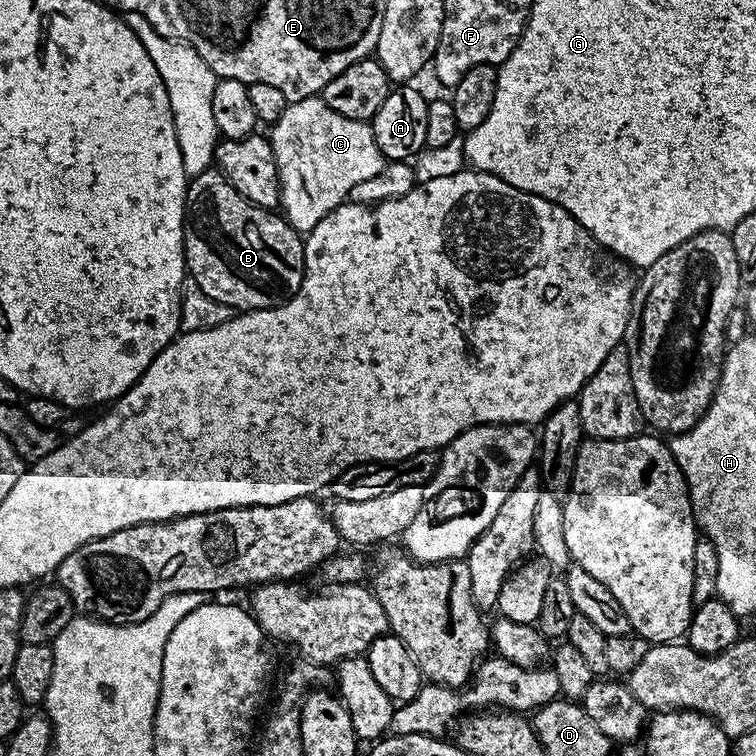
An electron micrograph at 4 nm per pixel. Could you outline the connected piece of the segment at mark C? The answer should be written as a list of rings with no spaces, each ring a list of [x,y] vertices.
[[[319,95],[291,101],[282,118],[278,118],[278,122],[271,125],[270,139],[274,150],[274,162],[278,166],[279,207],[288,225],[301,234],[312,232],[314,226],[318,226],[318,222],[326,218],[326,214],[330,214],[338,205],[348,200],[350,190],[354,190],[358,182],[374,178],[374,174],[381,172],[386,163],[372,133],[371,123],[334,114],[334,110],[330,110],[330,106],[326,106],[326,102]]]

